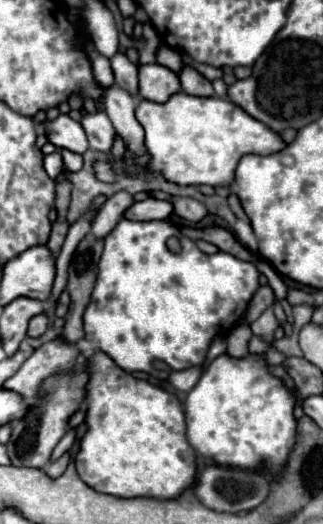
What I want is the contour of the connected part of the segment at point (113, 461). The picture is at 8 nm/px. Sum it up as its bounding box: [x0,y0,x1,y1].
[76,353,198,499]

